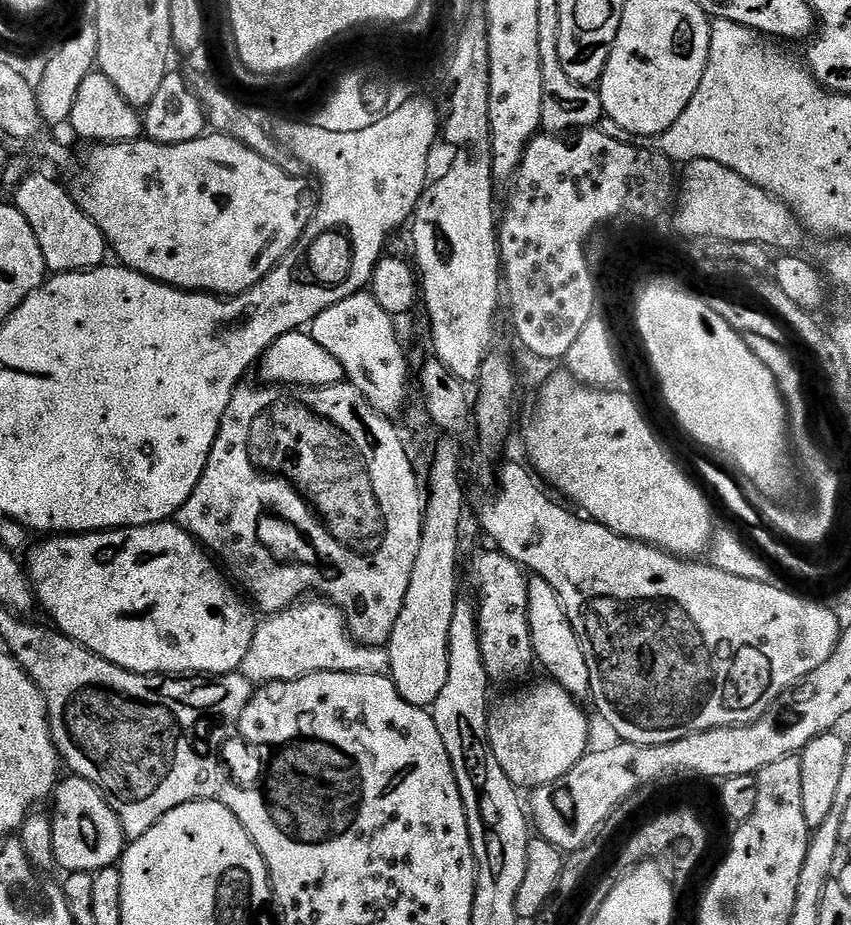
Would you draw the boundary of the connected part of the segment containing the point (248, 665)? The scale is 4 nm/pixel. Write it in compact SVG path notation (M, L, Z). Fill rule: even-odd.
M308 598L303 602L283 608L281 612L265 615L256 625L254 642L250 642L250 650L238 669L253 685L269 684L279 680L297 680L306 674L319 672L361 672L362 674L389 675L388 654L383 647L369 648L357 644L348 629L344 627L344 616L334 605L323 598Z

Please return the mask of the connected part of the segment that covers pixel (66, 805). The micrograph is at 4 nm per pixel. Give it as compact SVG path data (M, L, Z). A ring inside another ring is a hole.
M65 775L50 797L50 815L54 832L55 867L69 872L100 872L111 868L124 854L126 837L120 819L110 810L108 797L81 776Z

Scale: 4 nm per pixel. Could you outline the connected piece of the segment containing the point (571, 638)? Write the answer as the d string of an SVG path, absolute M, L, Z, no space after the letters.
M532 576L528 581L528 625L532 635L532 650L538 664L541 664L552 675L549 677L562 685L570 695L577 698L587 697L590 672L580 640L566 618L558 594L554 594L554 590L541 576Z

